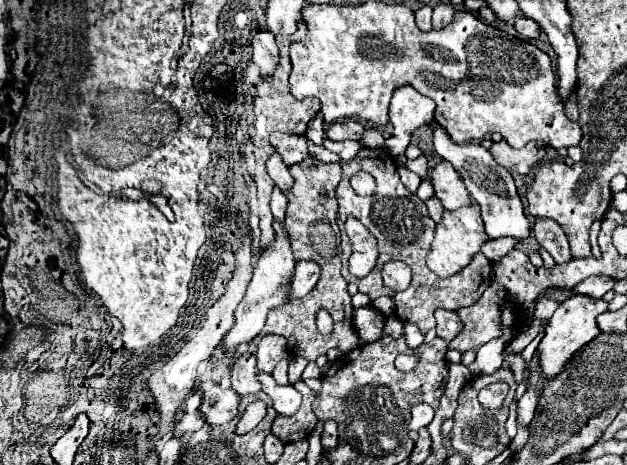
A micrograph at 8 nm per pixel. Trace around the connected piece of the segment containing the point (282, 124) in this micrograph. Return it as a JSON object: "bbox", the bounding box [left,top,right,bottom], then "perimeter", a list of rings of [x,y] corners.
{"bbox":[252,19,320,153],"perimeter":[[[302,19],[298,21],[298,29],[291,35],[276,35],[276,45],[280,49],[280,63],[274,74],[272,81],[266,81],[262,75],[258,75],[258,79],[254,81],[254,89],[252,89],[252,99],[254,99],[254,109],[258,107],[260,111],[260,121],[256,121],[256,127],[252,129],[252,145],[256,145],[256,153],[270,151],[270,133],[274,131],[282,131],[282,133],[292,133],[292,135],[302,135],[306,133],[308,121],[318,113],[320,109],[320,101],[316,101],[314,97],[306,97],[306,99],[296,99],[290,93],[288,78],[291,72],[291,61],[289,56],[289,46],[294,41],[302,40],[307,33],[307,27]]]}

